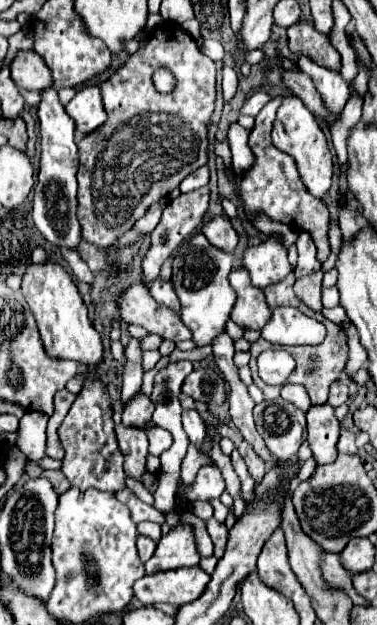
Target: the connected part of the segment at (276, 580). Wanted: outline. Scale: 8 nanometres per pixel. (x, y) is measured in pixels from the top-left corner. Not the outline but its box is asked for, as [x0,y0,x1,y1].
[257,528,311,604]

